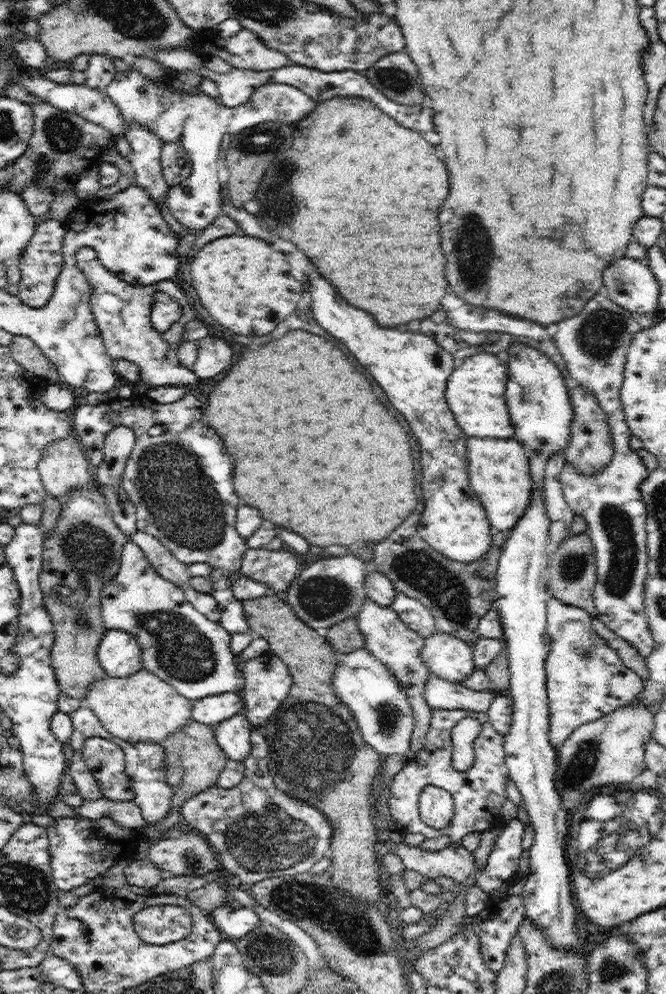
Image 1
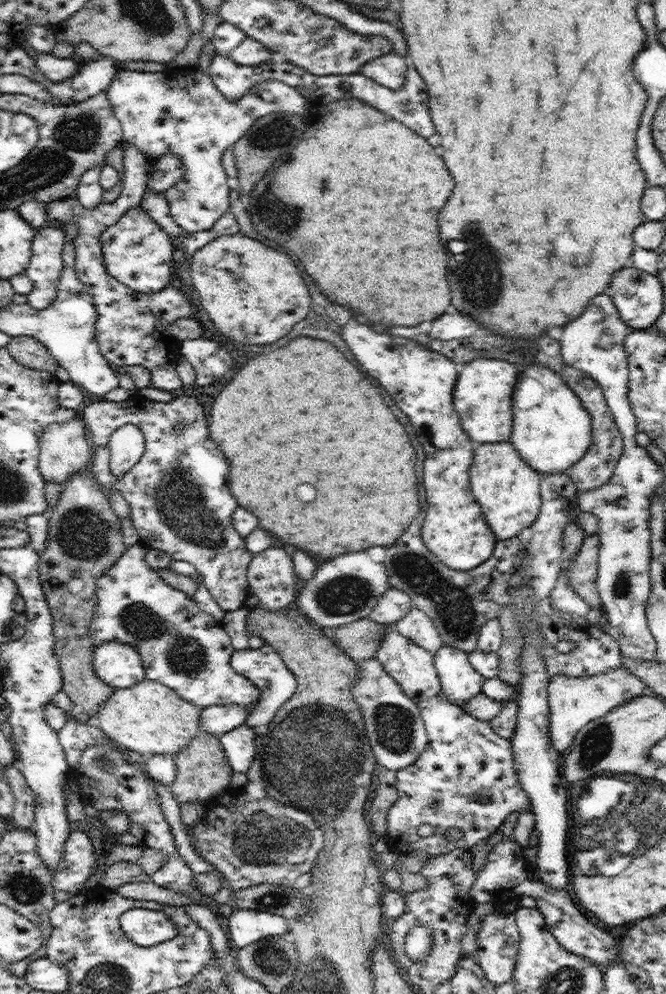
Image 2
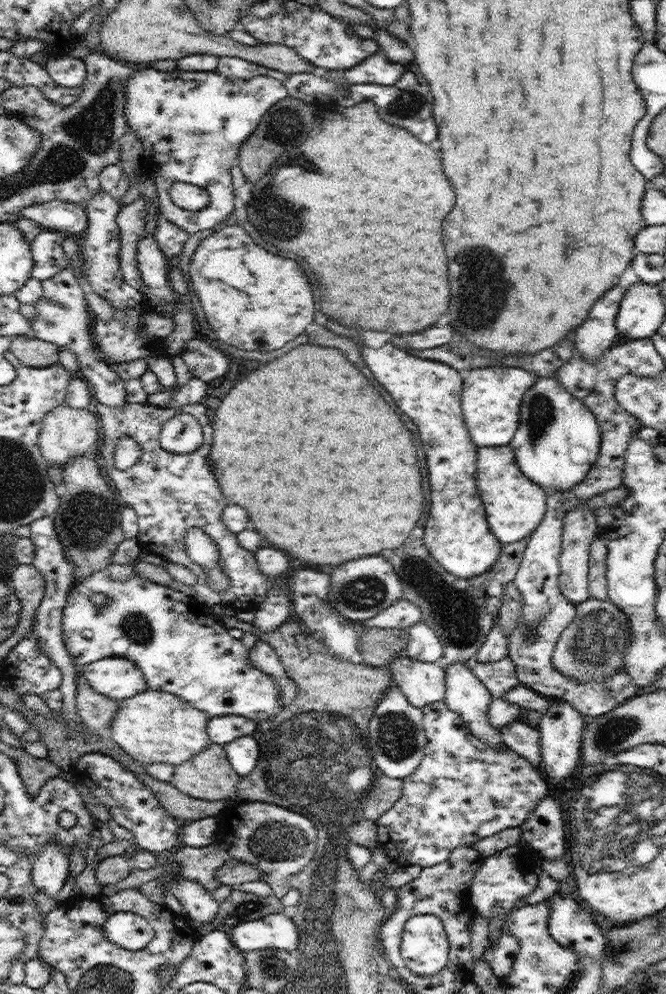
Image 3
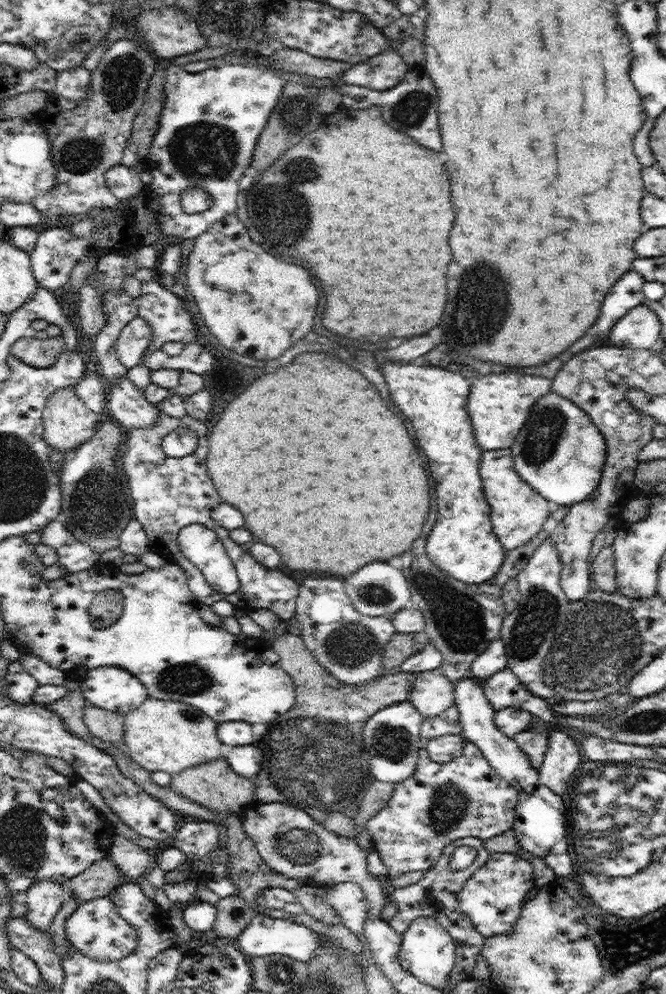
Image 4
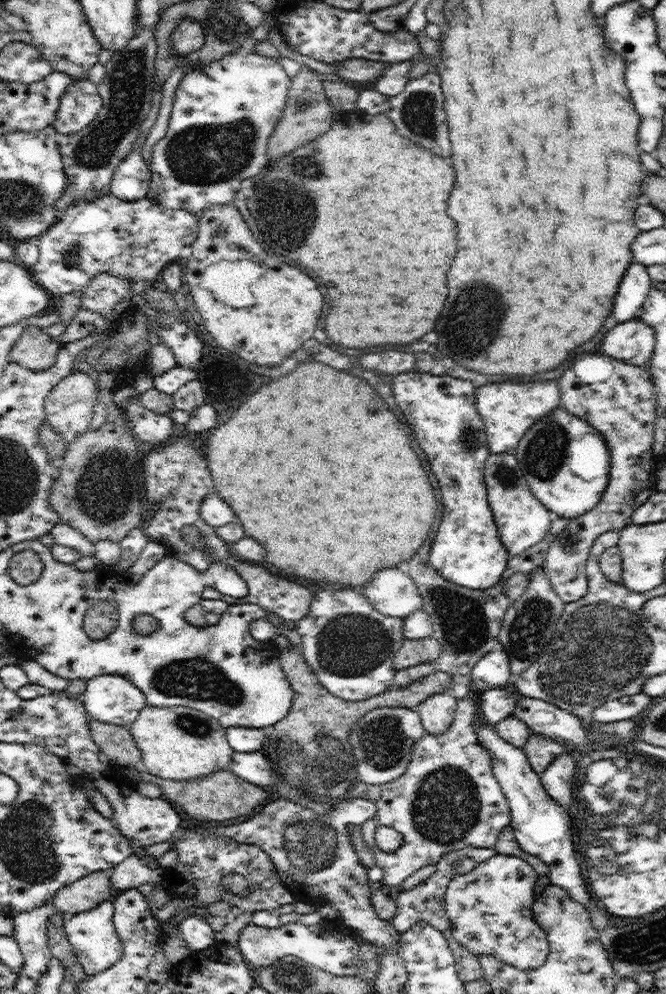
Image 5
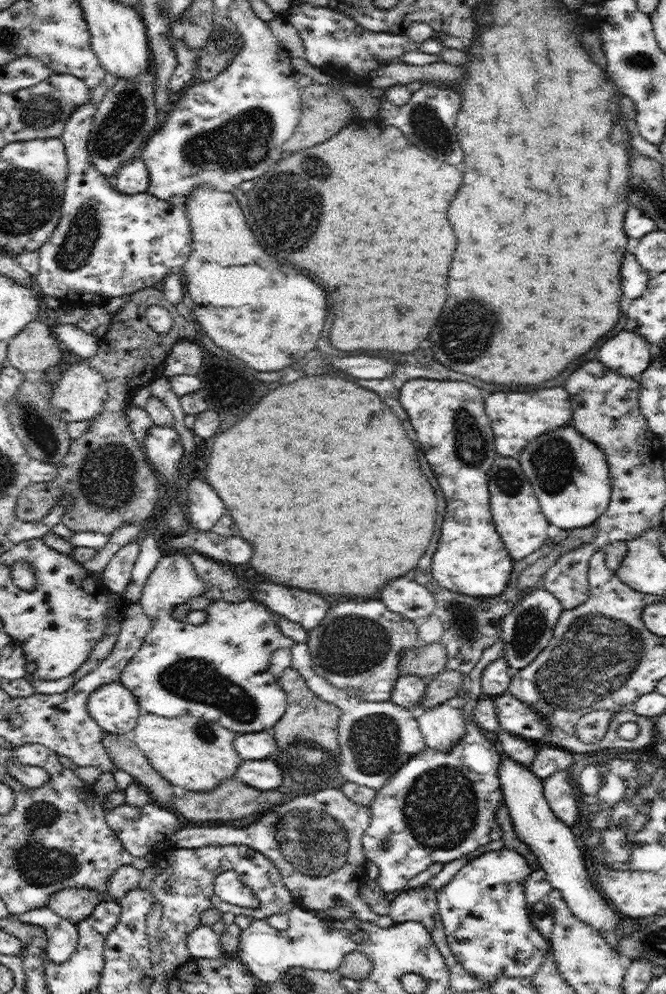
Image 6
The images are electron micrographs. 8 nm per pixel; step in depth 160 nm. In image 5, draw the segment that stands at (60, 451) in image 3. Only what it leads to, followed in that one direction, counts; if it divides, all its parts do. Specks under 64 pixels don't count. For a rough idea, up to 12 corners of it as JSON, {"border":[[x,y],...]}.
{"border":[[72,370],[46,396],[56,432],[90,430],[98,382]]}

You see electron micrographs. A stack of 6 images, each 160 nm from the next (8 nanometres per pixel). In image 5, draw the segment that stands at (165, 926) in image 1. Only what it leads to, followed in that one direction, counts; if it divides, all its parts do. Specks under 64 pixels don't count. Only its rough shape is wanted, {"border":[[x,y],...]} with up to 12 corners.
{"border":[[114,903],[70,916],[63,925],[87,976],[110,968],[123,948]]}

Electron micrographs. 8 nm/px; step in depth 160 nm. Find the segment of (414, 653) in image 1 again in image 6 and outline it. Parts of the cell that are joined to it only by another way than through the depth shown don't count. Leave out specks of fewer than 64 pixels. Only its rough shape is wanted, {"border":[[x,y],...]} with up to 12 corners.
{"border":[[462,709],[422,710],[426,746],[450,752],[466,736]]}

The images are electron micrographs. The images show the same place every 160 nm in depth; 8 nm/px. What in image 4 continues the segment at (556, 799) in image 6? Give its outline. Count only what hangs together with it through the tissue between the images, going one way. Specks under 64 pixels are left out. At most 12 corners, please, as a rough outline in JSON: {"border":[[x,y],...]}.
{"border":[[552,726],[539,780],[564,794],[584,755],[566,727]]}

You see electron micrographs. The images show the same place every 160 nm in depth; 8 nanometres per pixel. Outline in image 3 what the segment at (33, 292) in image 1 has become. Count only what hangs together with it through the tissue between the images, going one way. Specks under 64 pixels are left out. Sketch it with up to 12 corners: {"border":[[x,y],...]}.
{"border":[[44,230],[30,243],[33,277],[46,282],[69,266],[66,236]]}

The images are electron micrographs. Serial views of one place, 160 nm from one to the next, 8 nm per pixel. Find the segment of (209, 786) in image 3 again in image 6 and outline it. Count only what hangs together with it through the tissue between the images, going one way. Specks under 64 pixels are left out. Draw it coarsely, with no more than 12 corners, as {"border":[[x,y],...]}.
{"border":[[224,779],[214,791],[172,786],[172,809],[196,822],[242,820],[284,798]]}

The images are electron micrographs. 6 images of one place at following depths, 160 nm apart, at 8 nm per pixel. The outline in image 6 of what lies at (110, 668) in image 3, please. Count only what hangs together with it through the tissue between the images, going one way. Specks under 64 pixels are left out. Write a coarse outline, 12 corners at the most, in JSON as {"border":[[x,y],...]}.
{"border":[[120,680],[92,692],[87,710],[110,734],[131,735],[141,715]]}

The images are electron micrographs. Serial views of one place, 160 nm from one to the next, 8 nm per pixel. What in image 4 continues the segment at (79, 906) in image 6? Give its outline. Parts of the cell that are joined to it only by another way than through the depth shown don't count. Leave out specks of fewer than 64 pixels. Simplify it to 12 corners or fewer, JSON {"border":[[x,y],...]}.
{"border":[[110,857],[70,879],[80,904],[110,897],[120,873]]}

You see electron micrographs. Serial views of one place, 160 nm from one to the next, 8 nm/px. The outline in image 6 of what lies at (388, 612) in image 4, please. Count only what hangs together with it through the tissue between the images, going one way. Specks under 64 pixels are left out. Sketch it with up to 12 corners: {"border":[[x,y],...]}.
{"border":[[408,578],[380,592],[388,610],[415,623],[430,615],[436,599]]}

